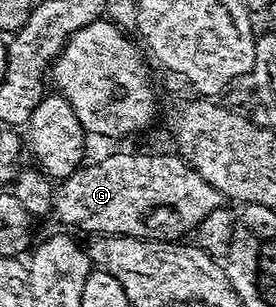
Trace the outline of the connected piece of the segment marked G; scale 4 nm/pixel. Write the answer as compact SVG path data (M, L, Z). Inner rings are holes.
M176 153L169 154L109 154L106 158L101 158L98 162L90 161L82 165L81 169L76 170L71 176L60 179L59 185L53 191L52 217L57 217L65 226L82 226L85 230L90 230L90 235L100 236L102 234L118 234L119 236L131 236L132 238L146 238L149 242L180 242L186 236L192 235L197 229L197 225L204 217L210 215L215 209L223 206L221 194L199 172L192 170L182 158L178 158Z

